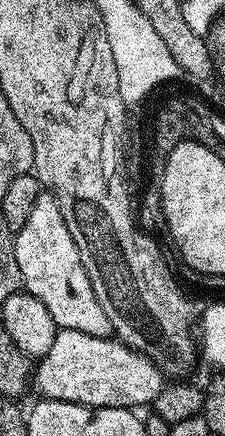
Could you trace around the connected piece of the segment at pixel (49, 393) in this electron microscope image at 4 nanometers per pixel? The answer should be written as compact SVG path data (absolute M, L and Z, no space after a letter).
M59 329L47 354L39 357L34 368L34 388L46 400L61 400L84 404L87 408L127 408L140 410L143 404L151 405L166 385L161 365L133 350L129 344L123 344L119 338L91 336L78 330Z

